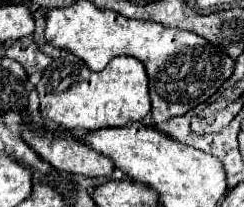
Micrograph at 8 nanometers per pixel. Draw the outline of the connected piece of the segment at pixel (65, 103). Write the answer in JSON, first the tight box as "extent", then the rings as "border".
{"extent":[37,53,151,131],"border":[[[65,53],[43,71],[37,93],[41,99],[43,123],[47,123],[47,127],[83,131],[123,127],[141,121],[151,111],[147,73],[143,63],[133,57],[115,57],[103,71],[93,73],[79,57]]]}

